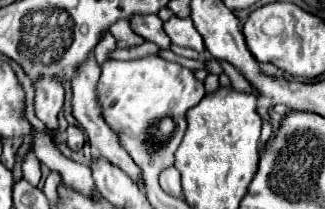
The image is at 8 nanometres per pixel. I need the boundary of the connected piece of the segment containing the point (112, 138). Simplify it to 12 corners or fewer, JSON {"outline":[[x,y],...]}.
{"outline":[[92,54],[72,80],[72,114],[92,150],[136,182],[140,168],[108,126]]}

